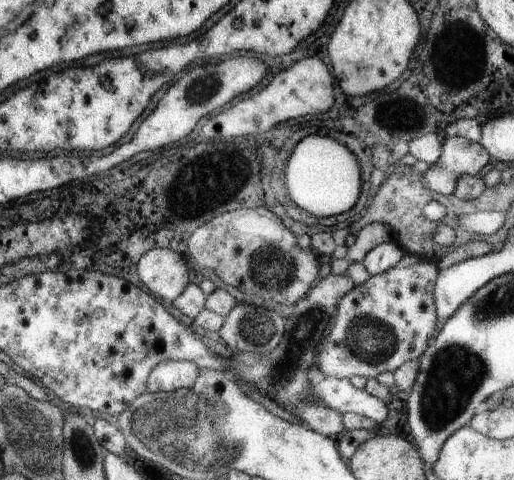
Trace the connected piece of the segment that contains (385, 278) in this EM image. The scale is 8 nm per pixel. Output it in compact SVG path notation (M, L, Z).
M421 260L408 267L390 267L379 275L369 276L367 281L353 284L337 303L333 325L323 341L323 349L319 349L314 360L319 374L324 377L372 378L384 372L393 372L397 367L410 360L417 360L428 344L433 341L437 315L433 301L433 289L438 268L433 262Z

